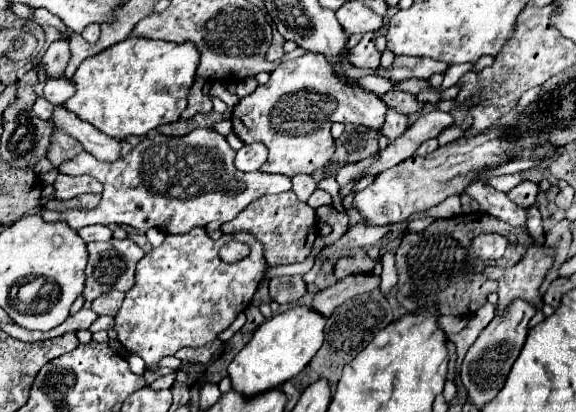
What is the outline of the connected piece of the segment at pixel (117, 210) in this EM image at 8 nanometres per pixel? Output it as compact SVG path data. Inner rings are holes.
M209 128L195 130L183 138L169 138L163 134L149 136L115 164L101 164L87 152L81 152L61 162L57 170L69 176L89 174L97 178L105 186L99 208L91 212L53 212L43 208L39 214L45 222L67 222L73 230L89 224L127 224L141 232L159 228L167 234L185 234L197 226L207 226L211 220L229 222L265 194L291 190L291 178L283 174L263 174L259 170L251 174L239 172L233 166L233 158L235 150L227 144L225 136Z

